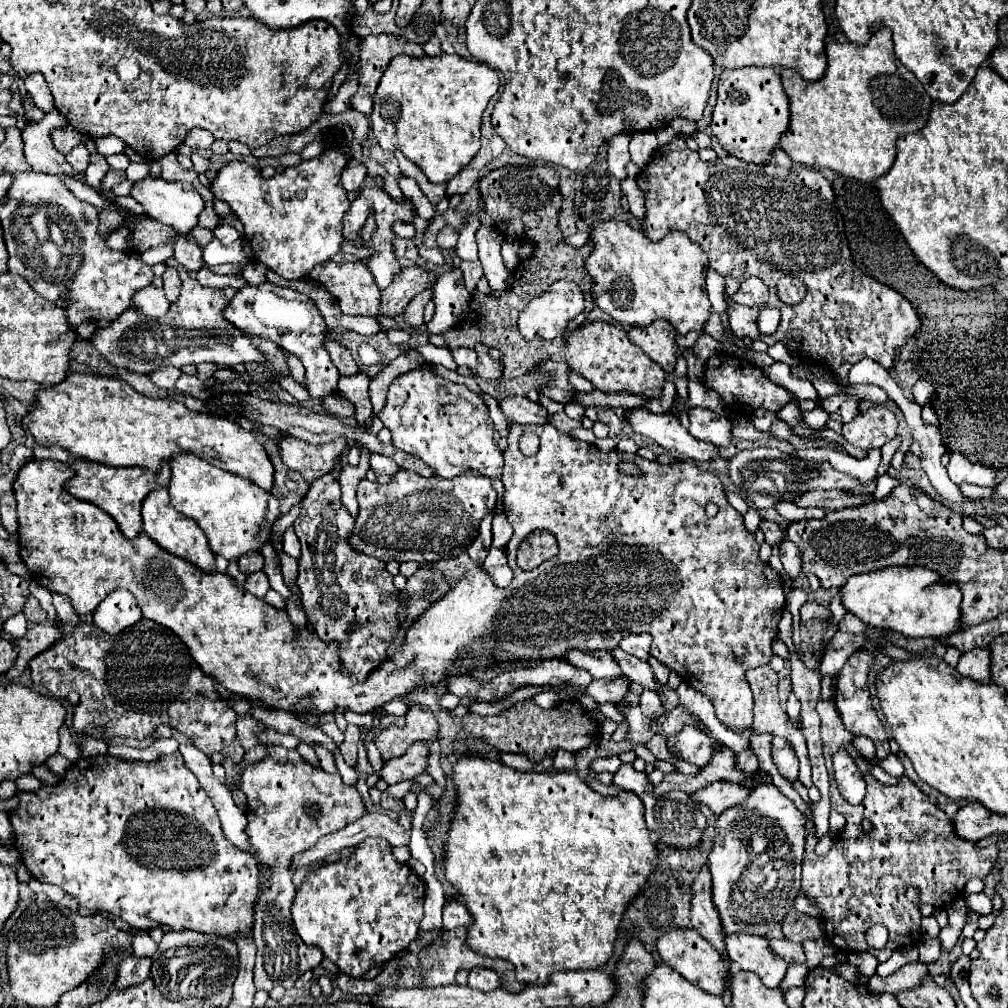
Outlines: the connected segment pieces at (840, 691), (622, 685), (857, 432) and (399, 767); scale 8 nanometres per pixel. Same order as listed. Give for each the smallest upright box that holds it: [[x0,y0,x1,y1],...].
[[836,652,890,758],[586,678,628,704],[842,406,898,450],[380,742,430,784]]

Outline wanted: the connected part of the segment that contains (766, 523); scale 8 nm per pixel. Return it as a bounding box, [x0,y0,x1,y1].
[760,520,784,546]

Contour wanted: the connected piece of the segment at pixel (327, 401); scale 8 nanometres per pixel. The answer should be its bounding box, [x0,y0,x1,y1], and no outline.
[322,392,356,418]

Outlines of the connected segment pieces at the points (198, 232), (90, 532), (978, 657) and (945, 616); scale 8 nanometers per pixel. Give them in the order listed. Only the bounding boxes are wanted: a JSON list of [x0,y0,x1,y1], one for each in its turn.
[[184,226,214,248],[14,422,786,730],[956,648,992,682],[842,566,962,638]]

